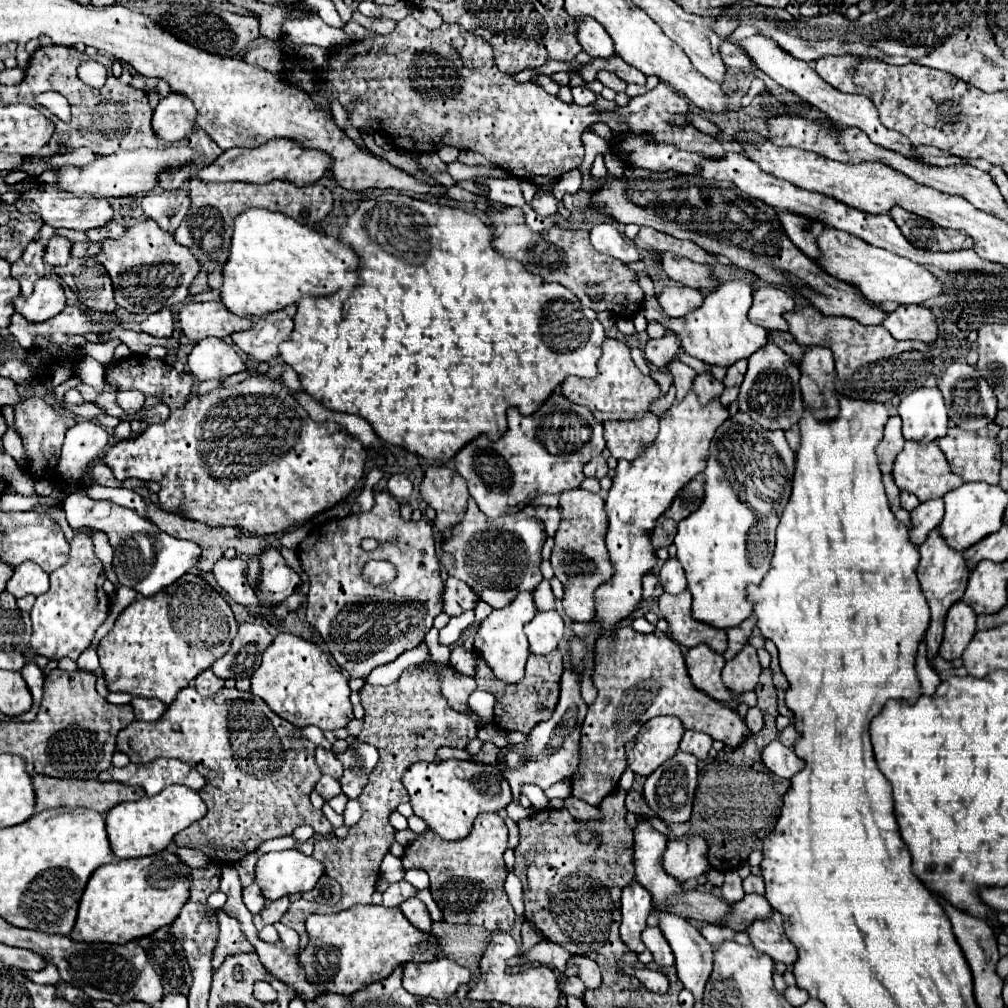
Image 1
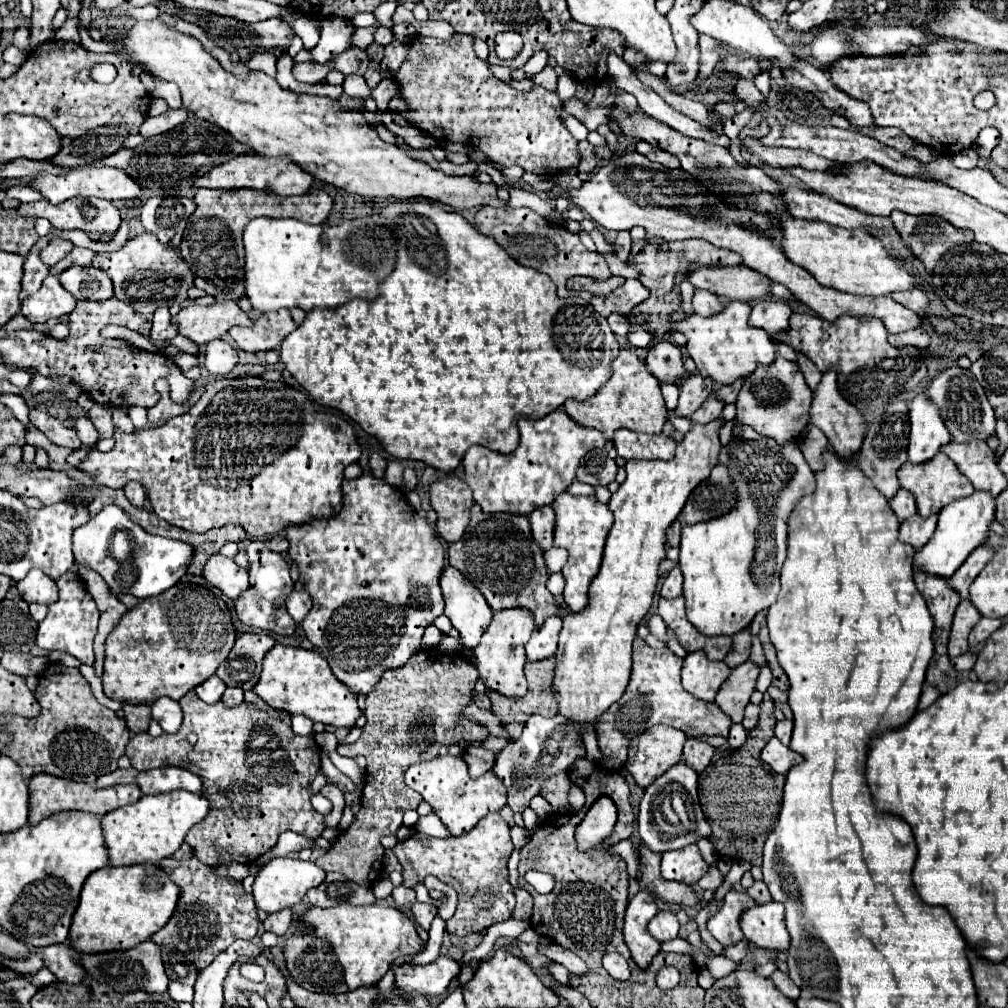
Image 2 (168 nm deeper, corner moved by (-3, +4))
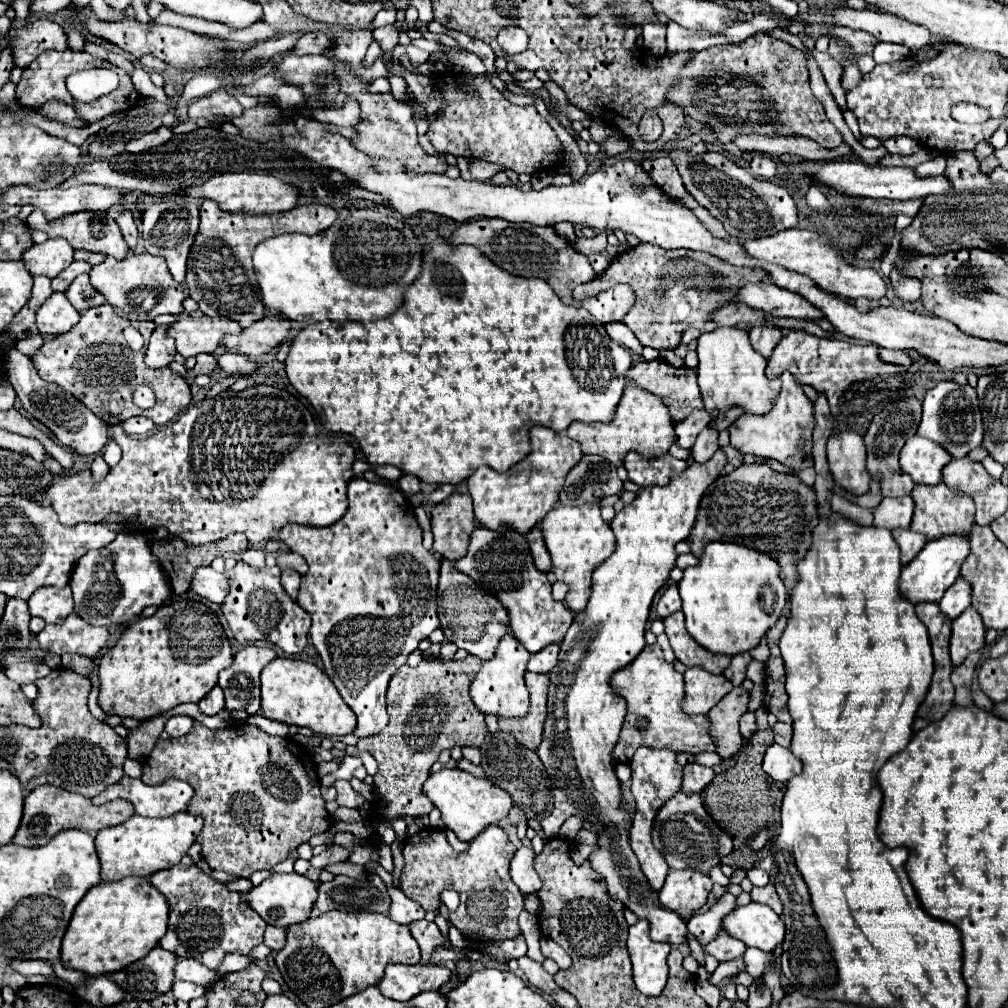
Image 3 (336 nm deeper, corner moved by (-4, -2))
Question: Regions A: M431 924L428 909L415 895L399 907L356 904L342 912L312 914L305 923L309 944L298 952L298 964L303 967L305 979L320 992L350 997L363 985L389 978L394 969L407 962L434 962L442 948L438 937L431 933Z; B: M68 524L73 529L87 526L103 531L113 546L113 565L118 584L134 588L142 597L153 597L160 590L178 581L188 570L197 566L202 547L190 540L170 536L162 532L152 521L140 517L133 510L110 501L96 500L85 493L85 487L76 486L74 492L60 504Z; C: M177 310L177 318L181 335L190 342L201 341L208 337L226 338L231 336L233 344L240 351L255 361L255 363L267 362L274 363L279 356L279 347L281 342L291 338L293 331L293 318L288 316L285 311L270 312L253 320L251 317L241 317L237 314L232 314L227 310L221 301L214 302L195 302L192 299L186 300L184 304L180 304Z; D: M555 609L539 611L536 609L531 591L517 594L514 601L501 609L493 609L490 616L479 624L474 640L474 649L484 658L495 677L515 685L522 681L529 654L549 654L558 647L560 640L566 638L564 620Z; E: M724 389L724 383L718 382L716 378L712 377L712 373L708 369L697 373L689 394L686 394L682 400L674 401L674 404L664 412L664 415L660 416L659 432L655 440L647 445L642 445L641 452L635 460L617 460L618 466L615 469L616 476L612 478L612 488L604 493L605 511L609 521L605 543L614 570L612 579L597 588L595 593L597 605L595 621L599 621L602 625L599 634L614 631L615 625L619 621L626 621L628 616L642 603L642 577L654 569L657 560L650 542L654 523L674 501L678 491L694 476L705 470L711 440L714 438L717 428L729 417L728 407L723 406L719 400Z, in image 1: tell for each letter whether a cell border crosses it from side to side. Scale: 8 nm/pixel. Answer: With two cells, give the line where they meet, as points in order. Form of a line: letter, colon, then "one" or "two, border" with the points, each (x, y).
A: two, border (399, 907), (409, 921), (422, 931), (430, 933)
B: one
C: two, border (254, 320), (248, 329), (236, 331), (230, 335)
D: two, border (539, 611), (523, 627), (528, 648), (531, 652)
E: two, border (692, 388), (698, 400), (703, 404), (715, 397), (718, 398)

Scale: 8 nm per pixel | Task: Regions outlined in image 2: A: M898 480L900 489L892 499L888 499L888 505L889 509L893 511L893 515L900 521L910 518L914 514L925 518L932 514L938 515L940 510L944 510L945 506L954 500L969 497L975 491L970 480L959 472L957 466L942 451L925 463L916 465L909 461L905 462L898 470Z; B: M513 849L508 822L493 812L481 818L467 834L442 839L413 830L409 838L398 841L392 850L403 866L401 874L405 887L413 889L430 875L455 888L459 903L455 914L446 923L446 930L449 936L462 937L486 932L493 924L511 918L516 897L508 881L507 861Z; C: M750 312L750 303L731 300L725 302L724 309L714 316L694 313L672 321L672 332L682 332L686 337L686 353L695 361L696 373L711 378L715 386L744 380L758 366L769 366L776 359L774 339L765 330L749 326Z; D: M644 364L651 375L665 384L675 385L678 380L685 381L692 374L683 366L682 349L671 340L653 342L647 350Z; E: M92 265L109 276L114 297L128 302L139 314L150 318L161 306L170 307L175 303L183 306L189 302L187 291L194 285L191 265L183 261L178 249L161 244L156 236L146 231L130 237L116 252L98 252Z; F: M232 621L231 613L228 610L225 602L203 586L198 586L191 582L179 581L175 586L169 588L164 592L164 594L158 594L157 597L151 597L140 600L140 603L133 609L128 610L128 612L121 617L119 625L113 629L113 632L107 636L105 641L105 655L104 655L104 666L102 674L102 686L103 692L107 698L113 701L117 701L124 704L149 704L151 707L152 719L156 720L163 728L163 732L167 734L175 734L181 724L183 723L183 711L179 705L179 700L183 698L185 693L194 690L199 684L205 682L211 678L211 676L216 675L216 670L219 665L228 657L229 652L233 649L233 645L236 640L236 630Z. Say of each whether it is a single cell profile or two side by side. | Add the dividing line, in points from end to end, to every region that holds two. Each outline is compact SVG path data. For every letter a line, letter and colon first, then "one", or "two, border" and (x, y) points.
A: two, border (900, 488), (906, 489), (914, 497), (917, 513)
B: one
C: one
D: one
E: one
F: two, border (177, 701), (168, 696), (161, 696), (149, 704)

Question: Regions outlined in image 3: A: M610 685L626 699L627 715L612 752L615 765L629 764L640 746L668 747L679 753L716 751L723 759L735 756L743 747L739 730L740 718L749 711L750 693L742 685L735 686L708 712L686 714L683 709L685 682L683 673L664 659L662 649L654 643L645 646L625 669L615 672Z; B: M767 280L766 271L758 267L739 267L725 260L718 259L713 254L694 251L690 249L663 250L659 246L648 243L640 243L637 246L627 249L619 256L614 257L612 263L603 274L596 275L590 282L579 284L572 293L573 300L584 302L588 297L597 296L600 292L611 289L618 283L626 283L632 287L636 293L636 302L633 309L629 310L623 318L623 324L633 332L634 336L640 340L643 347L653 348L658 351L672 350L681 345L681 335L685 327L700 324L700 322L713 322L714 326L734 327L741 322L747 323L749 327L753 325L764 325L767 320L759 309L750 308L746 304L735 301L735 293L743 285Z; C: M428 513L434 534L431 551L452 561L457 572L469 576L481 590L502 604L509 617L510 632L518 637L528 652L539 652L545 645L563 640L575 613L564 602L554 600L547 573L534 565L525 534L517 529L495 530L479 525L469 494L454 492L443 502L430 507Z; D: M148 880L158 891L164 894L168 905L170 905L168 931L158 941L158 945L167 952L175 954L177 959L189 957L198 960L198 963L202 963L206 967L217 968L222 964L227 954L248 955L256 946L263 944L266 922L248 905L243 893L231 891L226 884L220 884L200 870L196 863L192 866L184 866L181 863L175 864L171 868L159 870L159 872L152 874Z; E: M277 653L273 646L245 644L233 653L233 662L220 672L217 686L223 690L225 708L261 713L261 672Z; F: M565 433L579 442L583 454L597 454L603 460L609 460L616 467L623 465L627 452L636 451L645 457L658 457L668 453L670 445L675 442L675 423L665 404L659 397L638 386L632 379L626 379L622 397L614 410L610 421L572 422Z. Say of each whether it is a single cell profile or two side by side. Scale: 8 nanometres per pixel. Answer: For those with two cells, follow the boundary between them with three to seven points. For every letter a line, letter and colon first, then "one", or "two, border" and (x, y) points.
A: two, border (707, 714), (710, 735), (716, 746), (715, 750)
B: two, border (728, 303), (716, 308), (708, 316), (709, 320)
C: two, border (478, 524), (470, 533), (466, 553), (452, 562)
D: one
E: one
F: one

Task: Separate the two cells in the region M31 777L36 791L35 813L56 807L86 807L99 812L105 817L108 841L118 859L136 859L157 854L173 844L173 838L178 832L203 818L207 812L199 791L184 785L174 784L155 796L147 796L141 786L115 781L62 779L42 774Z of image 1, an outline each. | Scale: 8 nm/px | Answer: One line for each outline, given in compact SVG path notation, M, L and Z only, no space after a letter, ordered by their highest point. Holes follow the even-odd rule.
M42 774L31 777L34 791L36 791L35 813L56 807L86 807L105 816L113 806L139 800L139 798L145 796L145 790L141 786L126 785L115 781L101 782L99 779L62 779Z
M174 784L155 796L145 795L139 800L113 806L104 816L108 841L118 859L154 855L173 844L173 838L178 832L203 818L206 812L207 807L199 796L199 791Z

